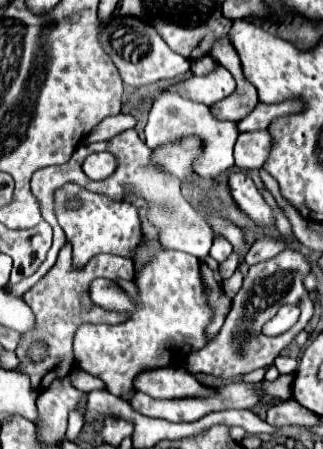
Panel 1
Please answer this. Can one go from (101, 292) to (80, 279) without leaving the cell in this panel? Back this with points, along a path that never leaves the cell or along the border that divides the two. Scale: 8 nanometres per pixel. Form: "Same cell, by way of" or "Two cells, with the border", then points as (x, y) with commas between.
Two cells, with the border (121, 312), (102, 308), (90, 296), (90, 288), (95, 279), (105, 278), (109, 280), (109, 283), (118, 285)

